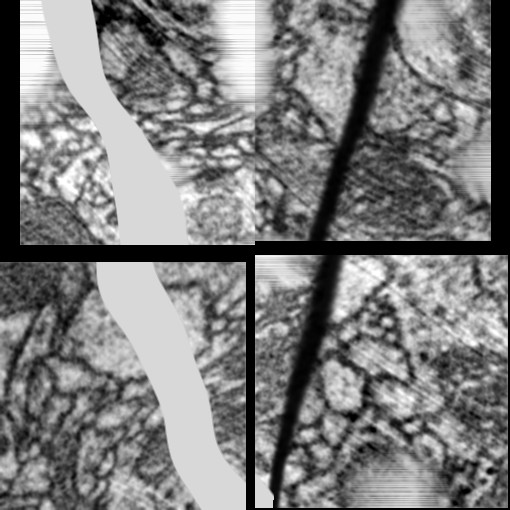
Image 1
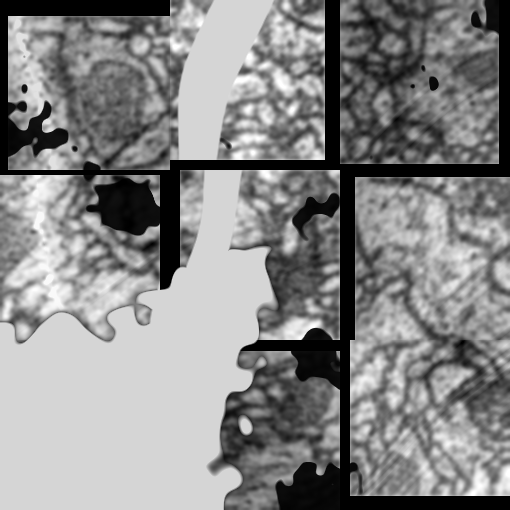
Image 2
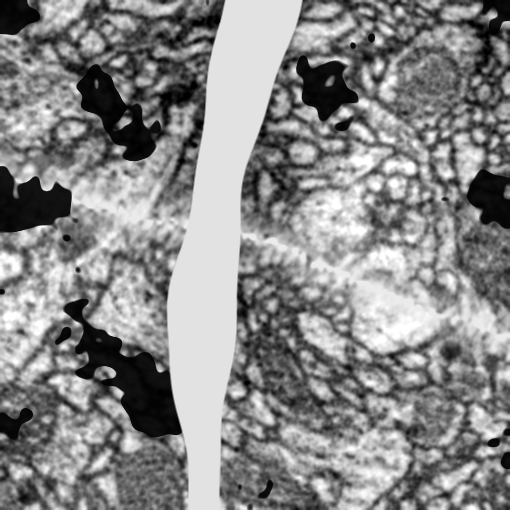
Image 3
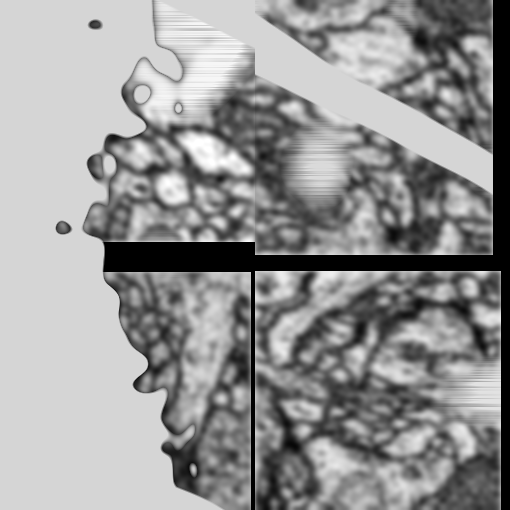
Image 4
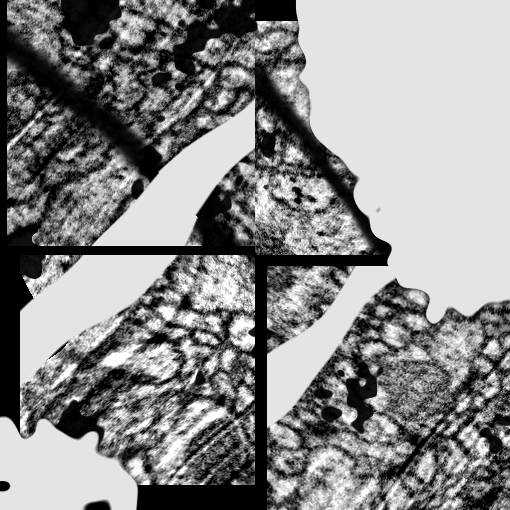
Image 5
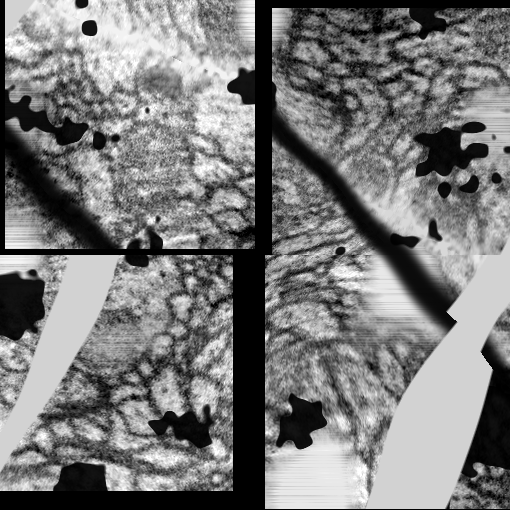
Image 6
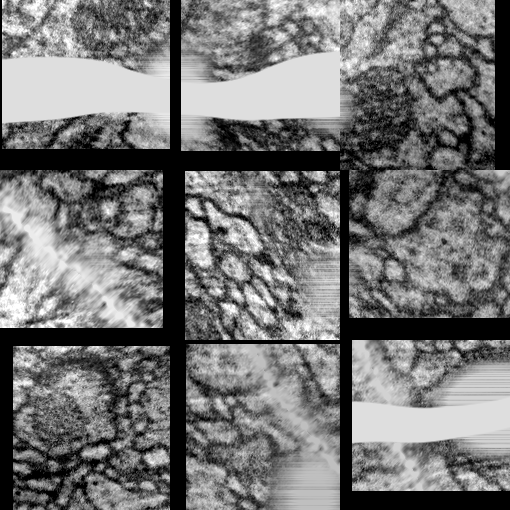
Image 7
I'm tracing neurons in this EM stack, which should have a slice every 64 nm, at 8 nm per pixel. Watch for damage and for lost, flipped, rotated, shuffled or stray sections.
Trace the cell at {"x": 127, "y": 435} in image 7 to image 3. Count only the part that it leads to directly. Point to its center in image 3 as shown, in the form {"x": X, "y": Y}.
{"x": 484, "y": 94}

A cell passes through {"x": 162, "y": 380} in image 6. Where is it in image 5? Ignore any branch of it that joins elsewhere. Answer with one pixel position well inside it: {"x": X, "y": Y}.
{"x": 476, "y": 444}

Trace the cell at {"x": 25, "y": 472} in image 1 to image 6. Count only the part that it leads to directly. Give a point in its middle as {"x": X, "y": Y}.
{"x": 212, "y": 170}

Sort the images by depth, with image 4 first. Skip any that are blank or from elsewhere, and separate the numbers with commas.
4, 1, 7, 3, 2, 5, 6

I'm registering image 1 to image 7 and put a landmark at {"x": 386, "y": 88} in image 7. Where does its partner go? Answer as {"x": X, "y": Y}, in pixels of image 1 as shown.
{"x": 468, "y": 370}

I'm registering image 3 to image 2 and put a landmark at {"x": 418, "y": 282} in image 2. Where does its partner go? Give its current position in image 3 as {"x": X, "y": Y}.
{"x": 99, "y": 261}

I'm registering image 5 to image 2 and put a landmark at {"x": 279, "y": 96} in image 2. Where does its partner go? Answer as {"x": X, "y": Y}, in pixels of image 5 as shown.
{"x": 213, "y": 91}

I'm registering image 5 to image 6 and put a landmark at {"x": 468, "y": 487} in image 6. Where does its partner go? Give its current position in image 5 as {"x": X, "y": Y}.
{"x": 208, "y": 413}

